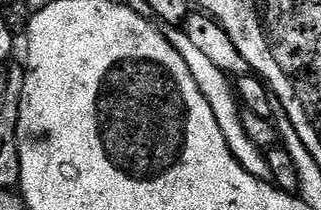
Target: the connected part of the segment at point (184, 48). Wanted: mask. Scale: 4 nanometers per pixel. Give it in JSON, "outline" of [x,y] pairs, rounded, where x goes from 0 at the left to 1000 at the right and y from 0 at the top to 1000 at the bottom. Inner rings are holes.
{"outline":[[[530,129],[514,143],[514,176],[530,195],[536,224],[561,252],[561,281],[586,310],[586,338],[598,348],[598,376],[611,376],[611,414],[636,443],[636,471],[648,471],[648,510],[660,510],[660,548],[673,548],[673,586],[685,586],[685,624],[698,638],[698,662],[748,795],[773,814],[773,833],[798,833],[798,852],[847,867],[847,795],[835,795],[835,757],[826,724],[773,662],[773,633],[760,624],[754,581],[757,524],[748,514],[748,486],[732,410],[723,386],[704,371],[704,348],[589,176],[555,129]]]}

